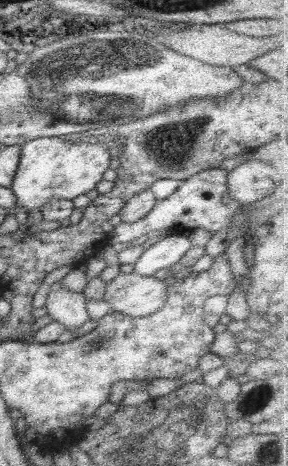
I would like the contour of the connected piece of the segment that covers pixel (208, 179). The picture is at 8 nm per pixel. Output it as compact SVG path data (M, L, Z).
M206 169L183 181L182 186L176 189L170 197L157 201L156 206L140 221L134 223L122 222L107 233L106 242L131 243L141 235L150 235L152 232L166 230L168 232L184 232L196 228L206 229L212 233L220 231L230 224L238 211L238 203L232 201L228 191L228 172L224 169Z

